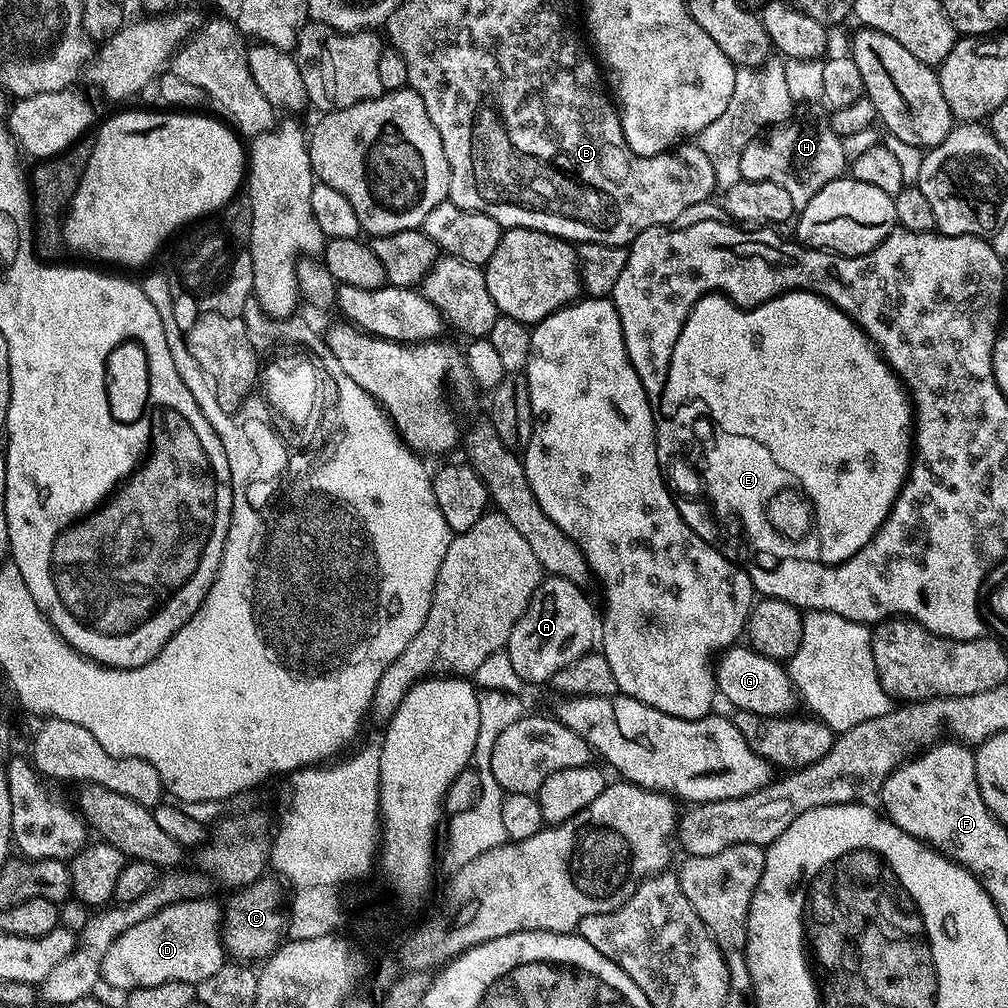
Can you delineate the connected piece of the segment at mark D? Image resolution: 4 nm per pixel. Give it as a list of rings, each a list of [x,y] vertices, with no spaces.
[[[191,898],[168,905],[152,917],[138,922],[118,937],[102,958],[100,975],[103,983],[112,988],[131,990],[142,986],[158,986],[158,982],[181,980],[197,984],[202,978],[210,978],[226,962],[226,949],[222,939],[222,908],[207,898]]]

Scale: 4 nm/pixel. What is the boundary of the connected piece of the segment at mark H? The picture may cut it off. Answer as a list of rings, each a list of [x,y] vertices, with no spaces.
[[[827,119],[795,120],[768,128],[745,146],[740,179],[775,182],[786,190],[786,194],[790,194],[790,202],[794,202],[799,210],[810,202],[810,198],[814,198],[814,194],[818,194],[818,190],[822,190],[822,186],[845,175],[846,161],[843,139],[834,134]]]

